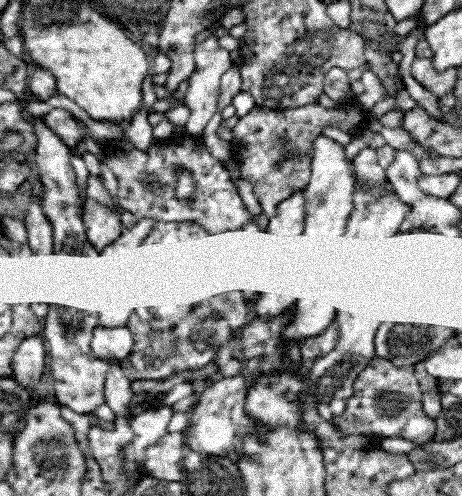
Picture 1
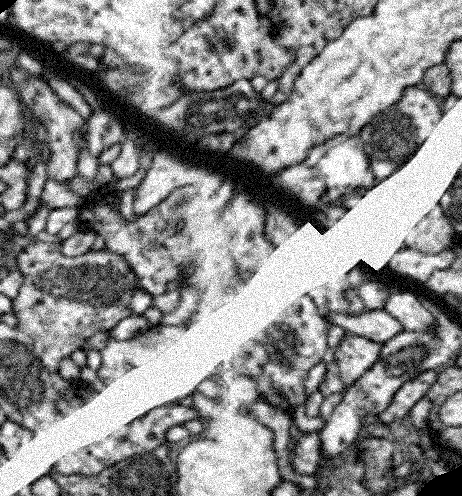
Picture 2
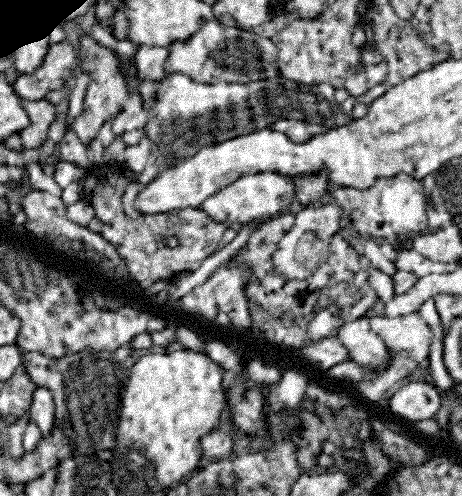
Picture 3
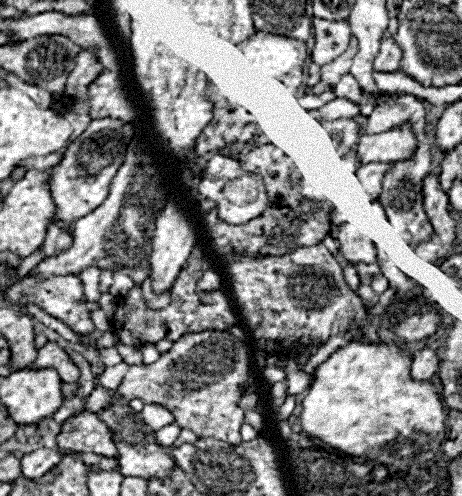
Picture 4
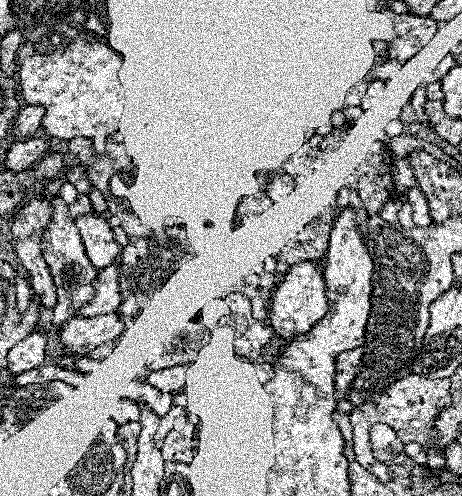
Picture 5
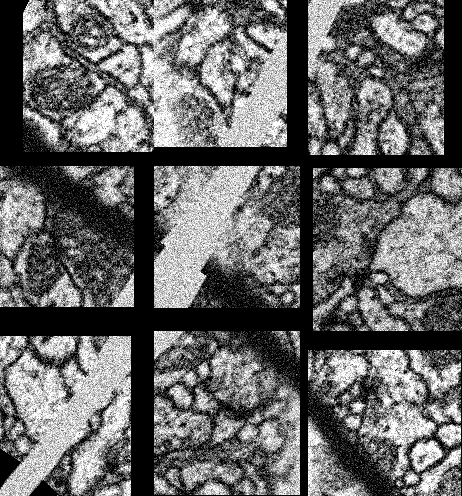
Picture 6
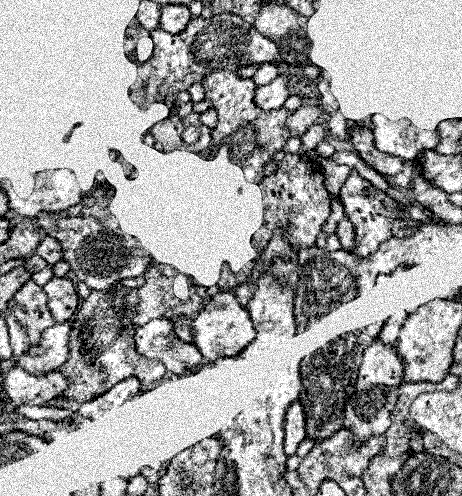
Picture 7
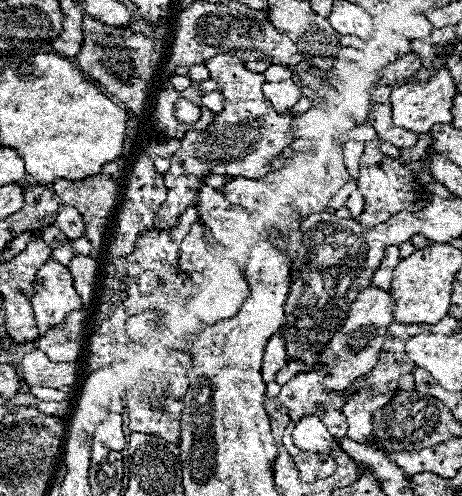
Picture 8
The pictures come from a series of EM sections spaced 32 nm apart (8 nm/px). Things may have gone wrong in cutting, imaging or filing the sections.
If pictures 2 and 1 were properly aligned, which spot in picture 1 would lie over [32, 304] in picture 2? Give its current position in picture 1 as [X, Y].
[306, 19]

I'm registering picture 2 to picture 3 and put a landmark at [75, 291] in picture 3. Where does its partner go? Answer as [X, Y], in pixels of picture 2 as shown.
[71, 383]

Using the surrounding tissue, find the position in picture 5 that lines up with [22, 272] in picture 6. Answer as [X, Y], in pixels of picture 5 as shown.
[451, 366]

